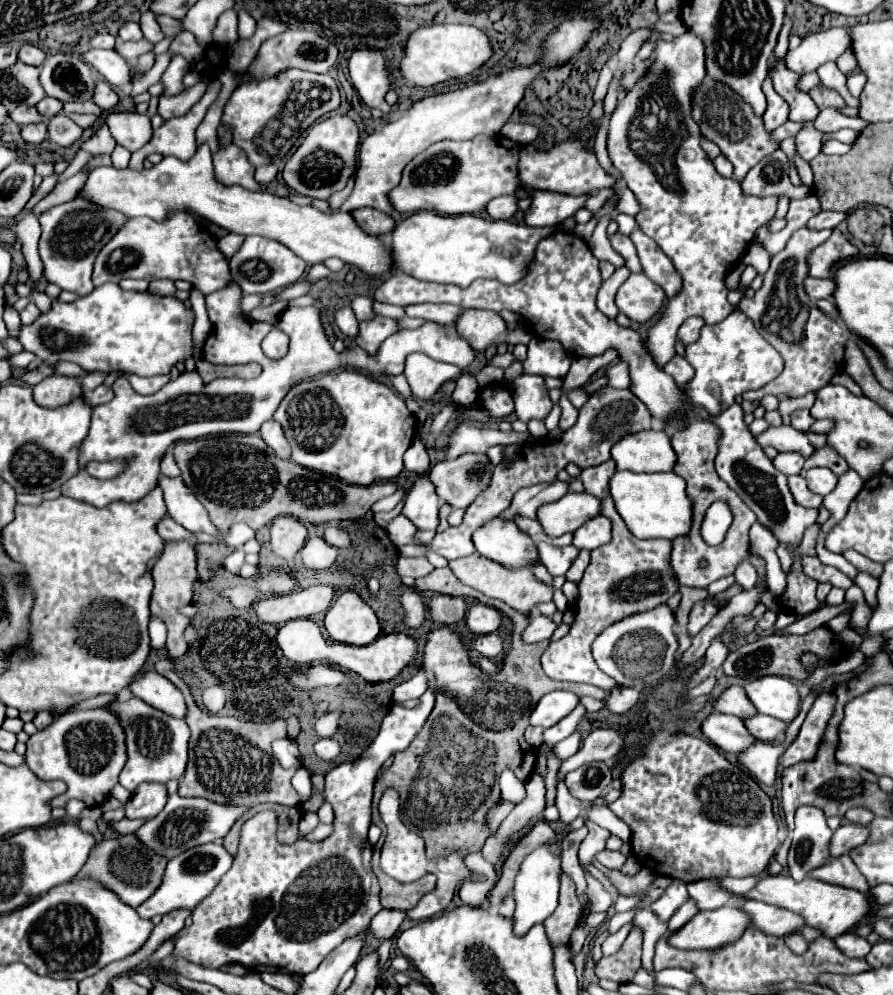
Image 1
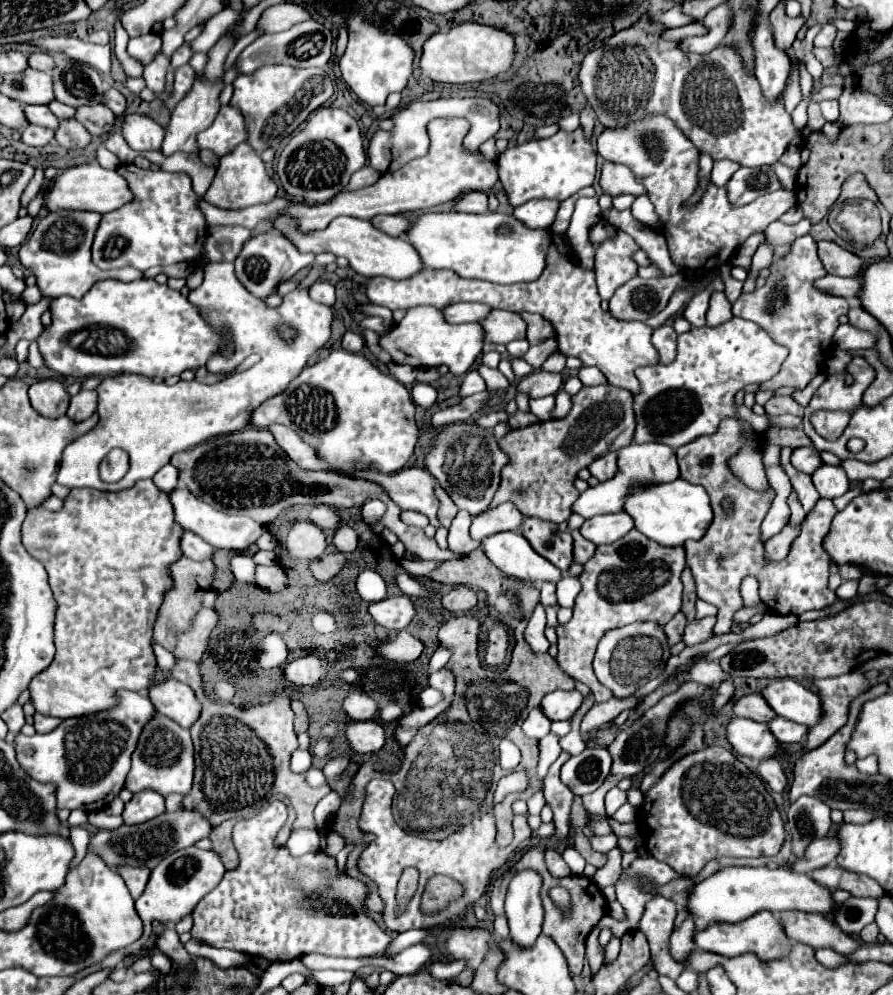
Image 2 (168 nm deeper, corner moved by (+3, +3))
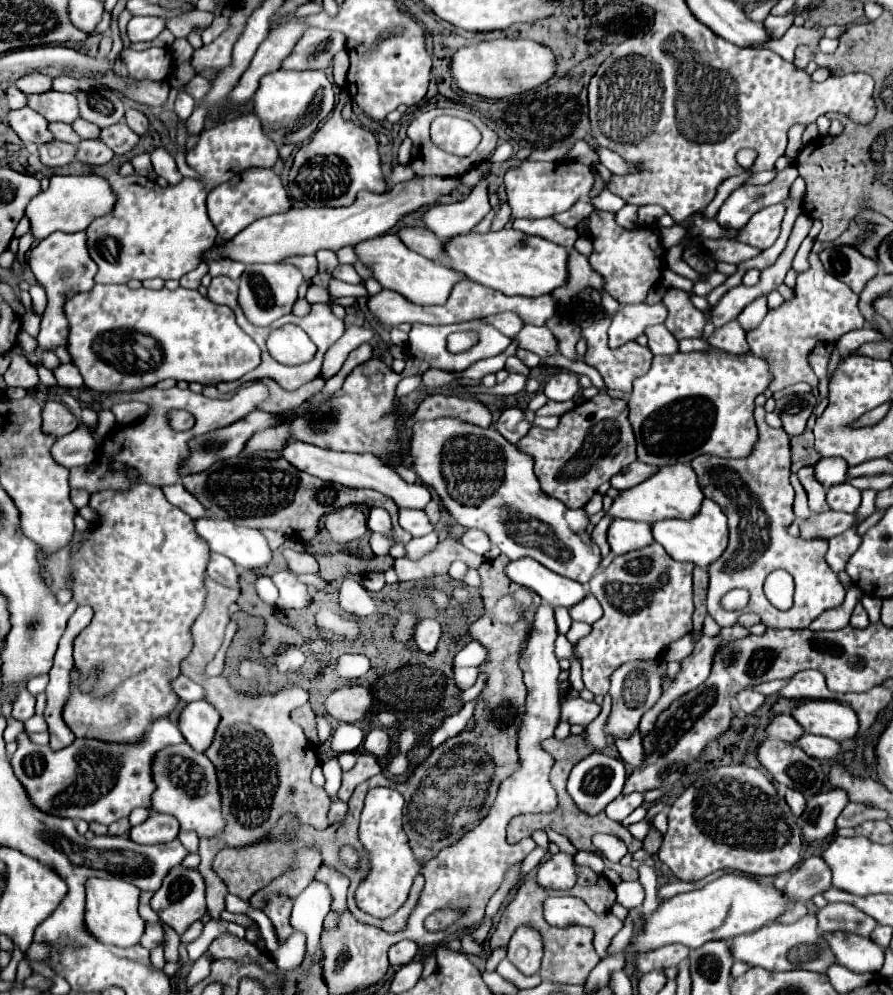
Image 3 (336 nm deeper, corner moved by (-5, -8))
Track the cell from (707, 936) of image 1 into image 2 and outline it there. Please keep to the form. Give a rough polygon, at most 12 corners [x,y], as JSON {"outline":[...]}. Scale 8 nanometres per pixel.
{"outline":[[761,910],[739,924],[711,924],[695,944],[729,958],[787,956],[795,942]]}

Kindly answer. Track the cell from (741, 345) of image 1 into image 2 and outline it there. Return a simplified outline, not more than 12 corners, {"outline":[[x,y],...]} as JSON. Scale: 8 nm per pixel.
{"outline":[[733,318],[679,334],[673,364],[635,370],[635,442],[685,446],[787,350]]}

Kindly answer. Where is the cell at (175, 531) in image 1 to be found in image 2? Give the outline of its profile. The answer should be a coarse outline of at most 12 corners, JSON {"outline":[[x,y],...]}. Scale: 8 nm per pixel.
{"outline":[[187,530],[180,544],[183,554],[193,560],[209,560],[211,544]]}

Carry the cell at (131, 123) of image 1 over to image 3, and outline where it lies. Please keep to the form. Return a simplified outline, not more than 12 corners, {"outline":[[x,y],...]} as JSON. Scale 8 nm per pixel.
{"outline":[[155,147],[151,155],[155,173],[169,185],[183,179],[175,157],[165,147]]}

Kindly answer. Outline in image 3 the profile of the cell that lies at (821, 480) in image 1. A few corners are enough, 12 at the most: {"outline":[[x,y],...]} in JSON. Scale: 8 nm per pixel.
{"outline":[[849,483],[833,485],[827,503],[833,511],[855,513],[861,491]]}

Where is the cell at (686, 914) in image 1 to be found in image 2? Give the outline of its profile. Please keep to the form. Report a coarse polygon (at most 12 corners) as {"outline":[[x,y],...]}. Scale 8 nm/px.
{"outline":[[687,918],[669,938],[675,960],[695,950],[693,920]]}

